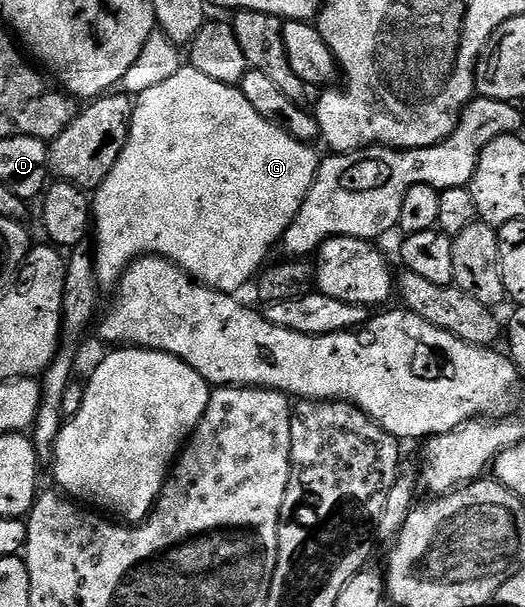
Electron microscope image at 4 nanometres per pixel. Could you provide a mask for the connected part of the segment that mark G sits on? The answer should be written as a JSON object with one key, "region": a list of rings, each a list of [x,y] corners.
{"region":[[[155,31],[149,36],[147,43],[143,43],[143,51],[139,51],[139,59],[135,59],[135,63],[131,63],[131,71],[127,71],[127,75],[123,75],[121,80],[120,88],[126,94],[141,94],[135,97],[127,147],[123,147],[123,155],[119,155],[119,163],[115,163],[115,167],[111,167],[111,175],[107,175],[107,179],[103,179],[103,183],[95,190],[95,196],[91,201],[91,221],[95,226],[95,237],[97,233],[95,264],[98,286],[116,286],[121,280],[121,274],[137,258],[152,255],[173,261],[190,277],[200,281],[202,285],[218,289],[221,293],[236,294],[238,292],[236,289],[243,288],[249,280],[250,284],[262,272],[263,266],[270,260],[268,257],[269,252],[273,249],[273,244],[276,241],[278,244],[284,238],[287,227],[291,227],[295,215],[299,215],[299,207],[303,207],[303,199],[307,199],[307,191],[311,191],[313,186],[319,164],[319,156],[317,157],[316,148],[313,145],[304,145],[299,139],[291,139],[291,135],[287,135],[287,131],[279,131],[279,127],[275,127],[275,123],[267,123],[267,119],[263,119],[263,115],[259,115],[259,111],[255,111],[255,107],[251,107],[251,103],[247,103],[247,99],[243,99],[238,86],[215,83],[215,79],[192,71],[177,73],[181,69],[181,61],[183,65],[182,50],[174,45],[171,39],[167,39],[165,33]]]}

